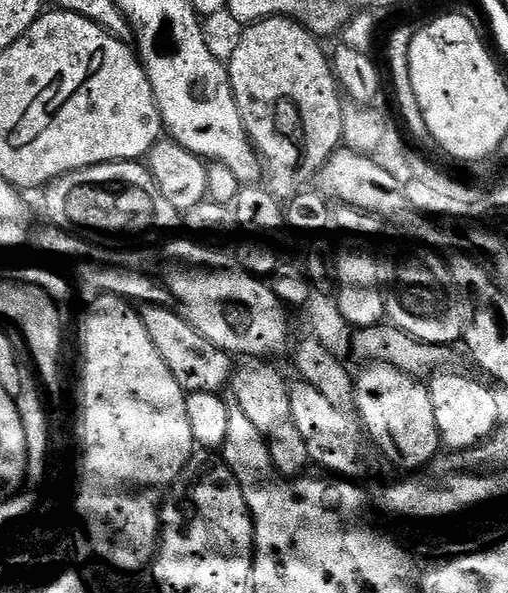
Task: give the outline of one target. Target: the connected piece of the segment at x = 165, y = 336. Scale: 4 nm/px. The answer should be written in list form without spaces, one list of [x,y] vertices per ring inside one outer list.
[[[151,305],[146,309],[147,311],[144,310],[141,315],[146,331],[154,347],[161,353],[162,360],[169,365],[174,379],[186,394],[206,392],[213,395],[224,384],[226,386],[230,382],[235,367],[232,356],[225,351],[217,350],[208,339],[203,339],[171,308]]]

